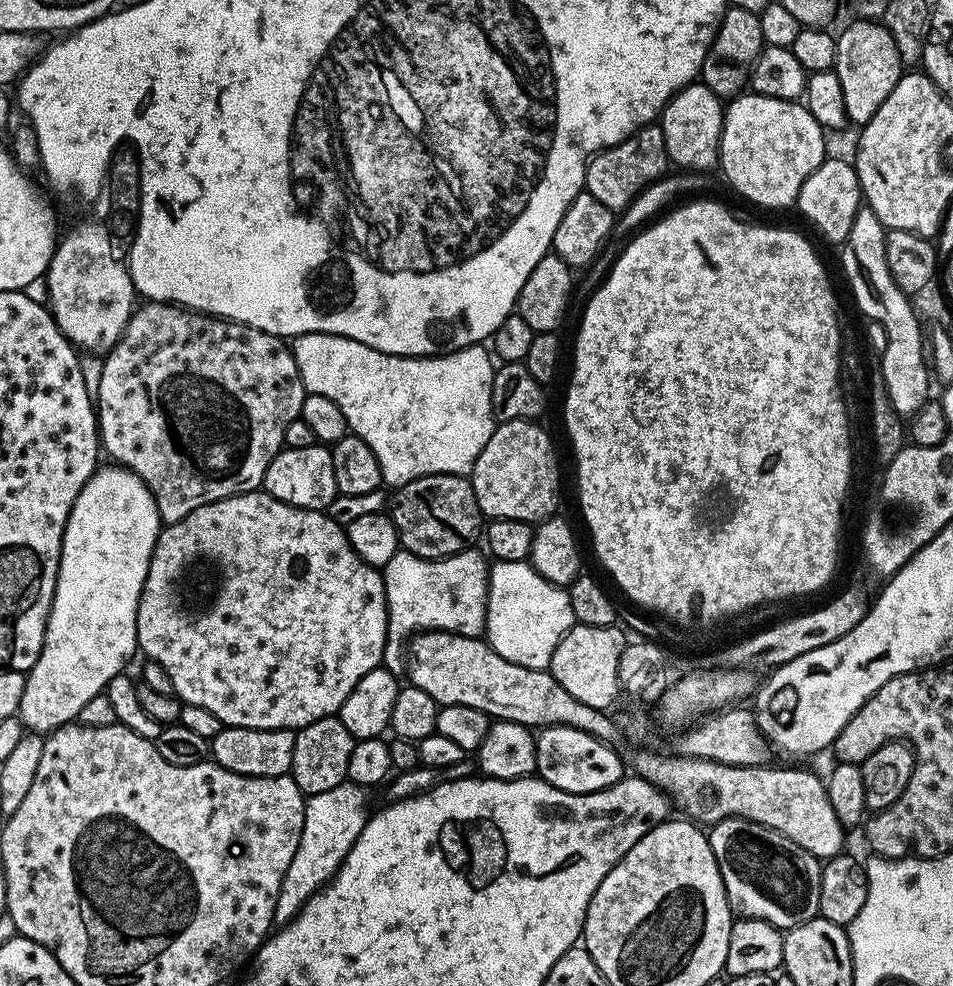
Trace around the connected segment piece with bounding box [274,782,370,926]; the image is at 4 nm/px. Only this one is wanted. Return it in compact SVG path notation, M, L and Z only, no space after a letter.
M345 782L334 786L334 790L322 790L322 794L305 799L302 838L298 838L298 850L294 850L290 870L286 870L286 878L282 878L282 890L278 890L274 910L277 925L289 924L297 916L304 903L340 869L346 854L350 854L350 846L358 842L358 834L362 834L370 815L368 796L364 792L367 791L361 785Z

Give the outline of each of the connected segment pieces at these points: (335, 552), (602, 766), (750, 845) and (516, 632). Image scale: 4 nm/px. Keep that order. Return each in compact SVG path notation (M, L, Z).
M263 490L244 492L240 496L227 496L218 502L210 502L206 506L198 506L198 510L186 514L186 518L167 525L167 527L161 531L160 537L156 539L154 554L150 558L150 570L148 571L148 577L146 578L144 589L140 595L140 601L138 602L136 643L139 651L141 653L145 652L145 654L148 655L147 659L151 661L151 663L161 664L166 670L166 674L170 674L173 693L175 693L184 704L206 706L206 710L210 710L210 714L218 714L221 725L229 728L291 728L293 730L299 730L306 727L310 722L318 722L318 718L337 715L342 706L342 702L346 702L350 690L354 690L354 686L358 686L360 679L366 674L370 674L370 670L381 667L384 659L384 647L387 641L388 603L386 602L386 594L384 593L384 577L381 569L372 568L365 560L358 558L354 546L350 546L347 531L345 531L341 524L331 520L324 512L295 508L286 502L282 502L278 498L268 495L268 493Z
M565 724L539 729L536 736L536 772L539 779L558 790L574 794L597 792L624 779L626 764L613 745Z
M739 818L719 820L711 825L707 838L737 917L758 918L789 930L818 916L822 864L805 848L778 834L778 830Z
M528 560L522 562L495 561L488 570L488 605L486 606L486 622L484 630L488 645L506 662L514 662L518 666L526 666L530 670L551 669L554 650L558 650L558 642L572 625L576 623L576 615L570 606L567 587L550 582L532 568Z

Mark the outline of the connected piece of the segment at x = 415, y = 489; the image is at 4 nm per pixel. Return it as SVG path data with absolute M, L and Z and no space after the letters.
M430 474L419 476L409 484L401 484L390 496L390 515L394 522L394 530L398 530L398 538L403 551L421 556L423 560L443 560L445 556L453 556L459 552L467 552L472 544L482 536L482 513L478 506L478 498L474 494L474 486L468 476L454 474Z

